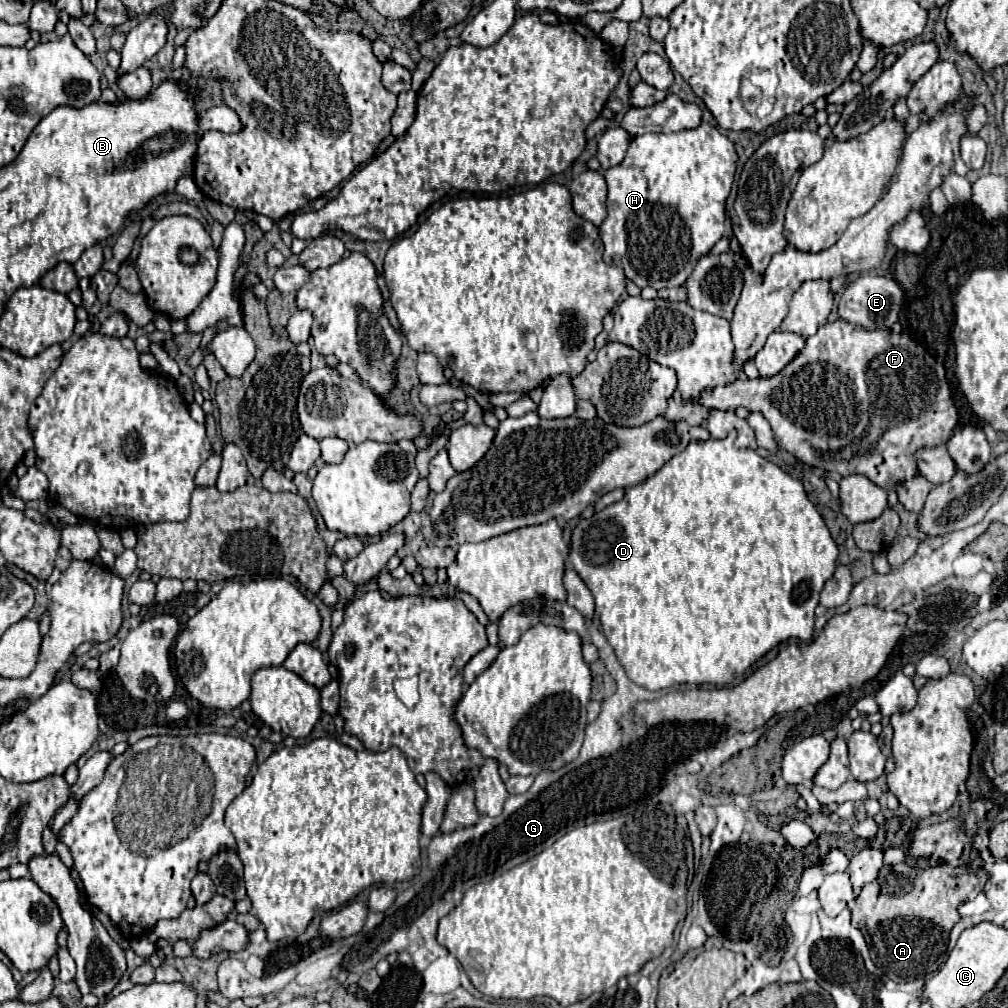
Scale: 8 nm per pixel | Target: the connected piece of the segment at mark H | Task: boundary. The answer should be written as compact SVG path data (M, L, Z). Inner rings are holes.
M701 123L697 129L677 133L649 133L633 137L625 159L605 171L607 181L607 217L599 227L605 245L605 263L621 265L627 279L637 287L679 287L691 275L697 261L707 255L725 233L725 201L733 187L737 169L737 151L717 127Z

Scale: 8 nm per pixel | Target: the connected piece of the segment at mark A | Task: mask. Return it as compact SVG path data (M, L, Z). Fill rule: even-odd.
M907 863L885 865L879 877L861 889L851 923L865 933L873 963L891 981L915 981L945 963L949 931L959 921L957 907L974 900L988 878L983 867L969 867L966 863L956 867L943 863L921 871Z

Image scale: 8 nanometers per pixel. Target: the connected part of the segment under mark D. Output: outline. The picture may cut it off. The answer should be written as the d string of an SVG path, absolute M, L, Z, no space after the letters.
M731 431L725 439L691 441L687 449L673 459L669 459L655 475L643 483L625 491L625 497L603 511L595 513L591 519L581 519L571 535L569 561L571 567L585 581L595 597L595 613L599 617L603 635L613 647L617 659L625 667L631 681L645 689L665 689L673 685L729 685L735 677L741 677L755 661L787 639L807 641L813 637L815 607L819 603L819 593L827 579L831 579L837 561L837 545L825 527L823 517L815 505L807 499L801 481L793 479L781 471L775 463L763 459L753 449L741 449L735 445L737 433Z

